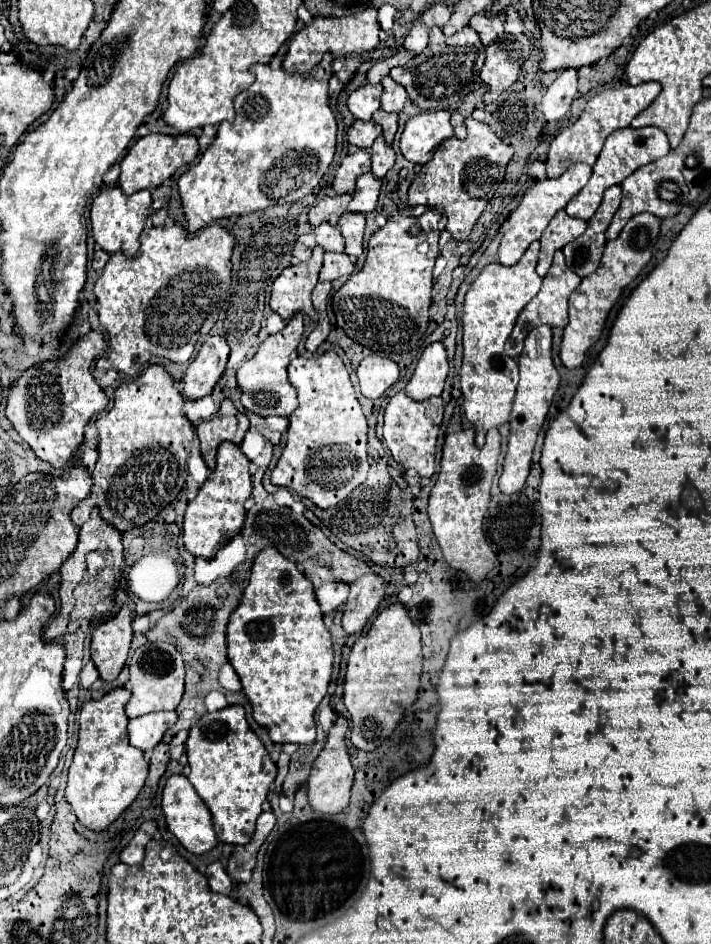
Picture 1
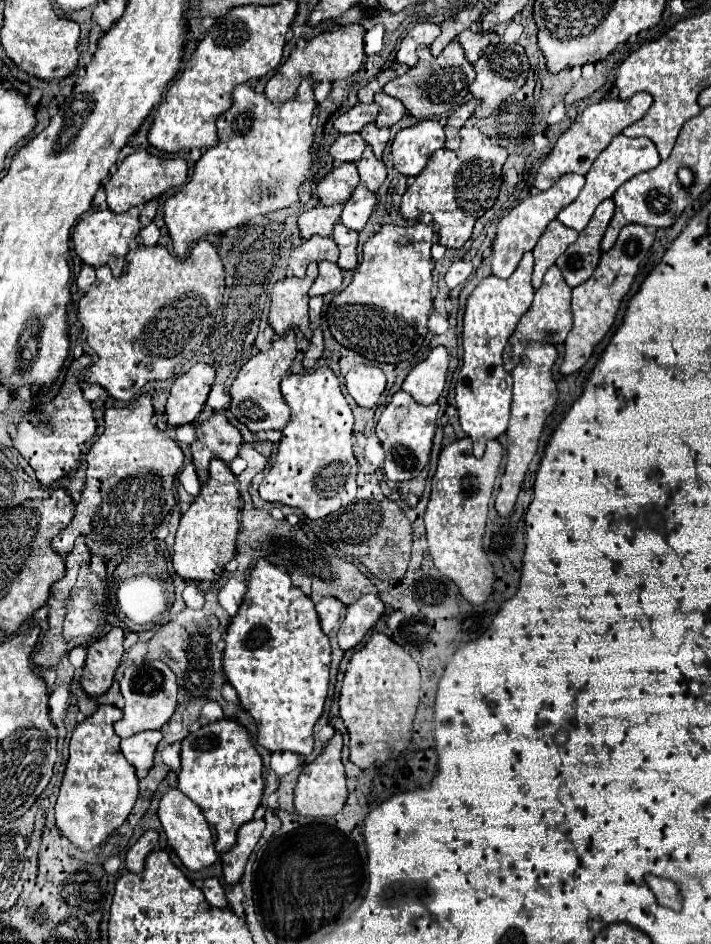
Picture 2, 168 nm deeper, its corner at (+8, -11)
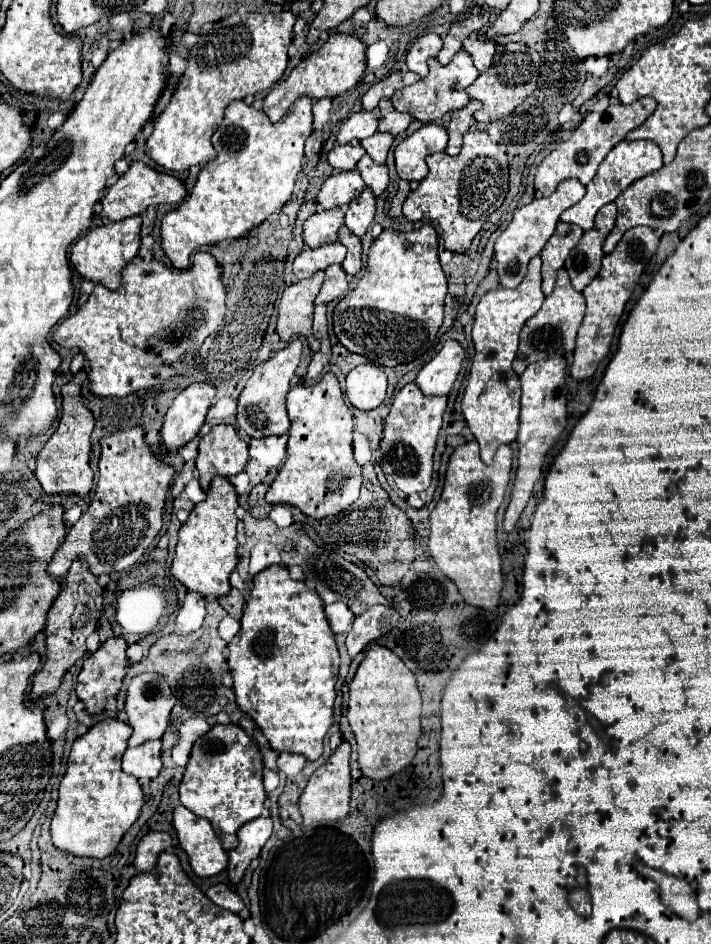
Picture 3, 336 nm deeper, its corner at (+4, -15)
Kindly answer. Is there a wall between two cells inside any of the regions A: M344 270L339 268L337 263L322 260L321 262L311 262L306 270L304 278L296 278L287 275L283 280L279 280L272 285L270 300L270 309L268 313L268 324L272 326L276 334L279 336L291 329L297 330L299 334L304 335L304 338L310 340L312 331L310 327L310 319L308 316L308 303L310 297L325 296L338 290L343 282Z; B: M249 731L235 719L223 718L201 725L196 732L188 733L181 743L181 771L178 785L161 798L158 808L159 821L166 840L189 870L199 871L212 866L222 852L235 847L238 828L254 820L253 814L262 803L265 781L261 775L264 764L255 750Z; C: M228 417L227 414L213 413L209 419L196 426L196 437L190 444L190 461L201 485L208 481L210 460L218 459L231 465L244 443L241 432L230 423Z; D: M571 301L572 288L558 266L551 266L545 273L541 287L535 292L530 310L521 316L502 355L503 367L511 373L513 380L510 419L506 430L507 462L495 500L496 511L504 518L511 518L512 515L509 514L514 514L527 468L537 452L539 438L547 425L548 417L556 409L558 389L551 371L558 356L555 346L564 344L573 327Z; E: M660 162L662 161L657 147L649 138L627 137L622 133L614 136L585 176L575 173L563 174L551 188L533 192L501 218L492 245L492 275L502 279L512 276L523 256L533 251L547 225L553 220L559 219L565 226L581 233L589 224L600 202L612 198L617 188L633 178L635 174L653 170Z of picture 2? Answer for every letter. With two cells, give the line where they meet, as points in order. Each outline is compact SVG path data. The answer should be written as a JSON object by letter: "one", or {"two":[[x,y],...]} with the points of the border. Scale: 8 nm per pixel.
{"A":{"two":[[318,263],[316,277],[307,292],[309,297]]},"B":{"two":[[176,787],[204,815],[213,836],[214,849],[219,855]]},"C":"one","D":{"two":[[554,346],[551,343],[530,342],[525,347],[520,361],[511,372]]},"E":{"two":[[584,176],[584,183],[578,194],[558,212],[557,218]]}}

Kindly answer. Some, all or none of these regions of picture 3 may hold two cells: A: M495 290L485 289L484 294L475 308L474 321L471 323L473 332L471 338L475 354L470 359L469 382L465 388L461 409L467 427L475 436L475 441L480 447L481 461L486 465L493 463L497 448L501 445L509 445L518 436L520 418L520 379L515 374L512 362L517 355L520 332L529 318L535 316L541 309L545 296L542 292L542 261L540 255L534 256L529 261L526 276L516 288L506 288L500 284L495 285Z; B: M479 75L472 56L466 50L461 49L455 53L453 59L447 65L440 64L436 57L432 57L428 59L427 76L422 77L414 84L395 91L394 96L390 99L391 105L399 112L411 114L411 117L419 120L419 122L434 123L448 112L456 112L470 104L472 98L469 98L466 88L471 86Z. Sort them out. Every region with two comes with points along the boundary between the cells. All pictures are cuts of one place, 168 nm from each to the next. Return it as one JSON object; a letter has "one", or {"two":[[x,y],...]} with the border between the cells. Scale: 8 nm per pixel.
{"A":"one","B":"one"}

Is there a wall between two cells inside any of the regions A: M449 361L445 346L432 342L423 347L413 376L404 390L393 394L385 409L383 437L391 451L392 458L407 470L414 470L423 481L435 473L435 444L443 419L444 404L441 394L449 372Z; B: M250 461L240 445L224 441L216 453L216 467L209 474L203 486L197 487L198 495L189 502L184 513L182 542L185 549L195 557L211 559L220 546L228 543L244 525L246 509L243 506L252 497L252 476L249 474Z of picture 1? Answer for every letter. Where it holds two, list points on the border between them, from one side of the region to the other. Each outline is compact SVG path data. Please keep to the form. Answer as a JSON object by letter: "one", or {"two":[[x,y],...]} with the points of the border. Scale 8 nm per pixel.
{"A":{"two":[[405,390],[405,393],[414,400],[424,400],[436,395],[440,396]]},"B":"one"}

